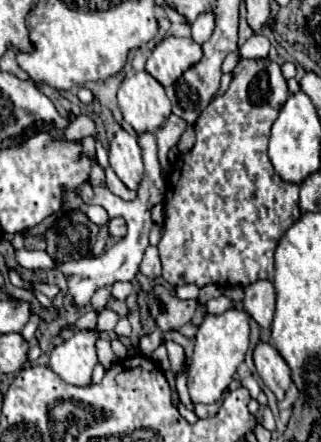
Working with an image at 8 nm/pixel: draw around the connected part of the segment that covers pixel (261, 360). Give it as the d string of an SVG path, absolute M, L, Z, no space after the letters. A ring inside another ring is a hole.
M259 343L255 347L253 359L255 359L255 367L257 367L261 379L265 381L265 385L275 393L275 397L279 401L283 401L285 391L293 383L291 369L285 363L285 359L279 355L279 351L275 347L271 347L267 343Z

